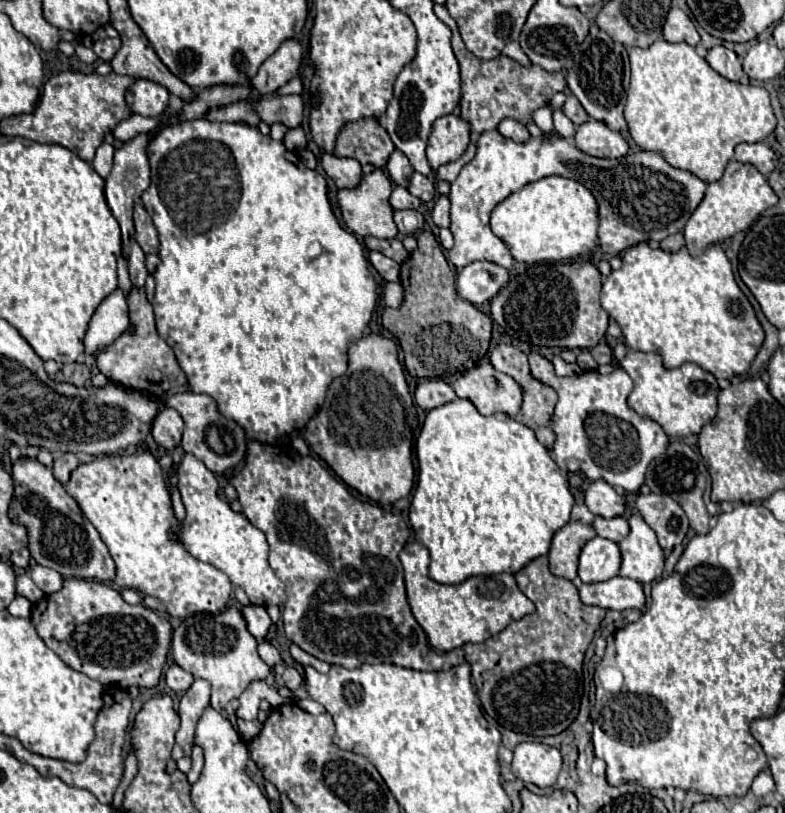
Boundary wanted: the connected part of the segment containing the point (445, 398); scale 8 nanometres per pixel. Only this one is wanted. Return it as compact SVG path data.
M444 380L420 382L416 386L416 394L414 394L414 400L422 410L432 410L436 406L452 402L454 398L456 398L456 394L454 394L452 386L448 386Z

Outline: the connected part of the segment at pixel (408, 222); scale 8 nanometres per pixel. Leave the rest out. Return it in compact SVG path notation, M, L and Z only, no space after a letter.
M394 210L394 224L400 236L410 236L424 226L424 216L418 210Z

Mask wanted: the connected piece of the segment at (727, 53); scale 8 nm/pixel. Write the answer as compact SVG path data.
M714 46L712 50L708 50L708 56L706 56L708 64L724 78L728 78L730 82L740 82L742 76L744 76L744 70L742 70L742 64L740 64L740 58L736 56L736 52L724 48L724 46Z

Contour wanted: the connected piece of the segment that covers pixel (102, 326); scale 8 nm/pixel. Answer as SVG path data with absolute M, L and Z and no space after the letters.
M118 288L112 292L94 312L86 338L84 338L84 354L86 356L96 356L100 354L106 346L110 346L116 338L120 338L130 326L128 318L128 304L126 296Z

